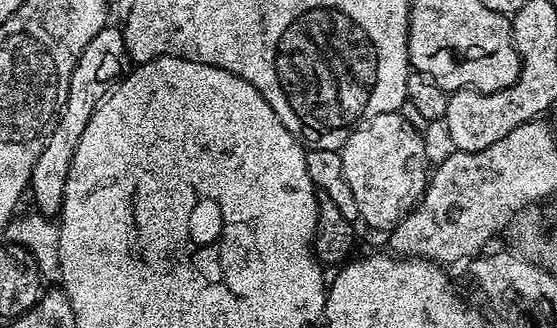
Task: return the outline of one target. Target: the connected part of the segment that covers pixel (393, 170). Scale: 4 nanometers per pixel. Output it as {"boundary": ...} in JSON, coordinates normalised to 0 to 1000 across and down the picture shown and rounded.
{"boundary":[[[720,341],[677,348],[636,393],[612,454],[612,500],[618,503],[619,549],[637,591],[643,659],[664,689],[679,698],[706,695],[745,622],[758,607],[770,555],[772,500],[763,473],[759,409],[729,363]]]}

